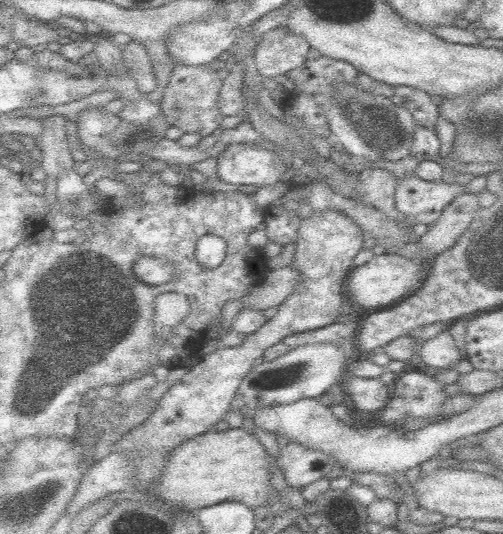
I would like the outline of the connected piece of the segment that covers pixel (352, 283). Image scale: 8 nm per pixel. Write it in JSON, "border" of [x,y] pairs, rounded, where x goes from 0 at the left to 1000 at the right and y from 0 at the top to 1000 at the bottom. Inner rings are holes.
{"border":[[[789,472],[744,478],[720,498],[702,500],[692,513],[692,551],[700,560],[698,569],[724,573],[724,577],[755,577],[755,573],[779,573],[787,562],[807,558],[839,528],[843,502],[827,485],[799,481]]]}

